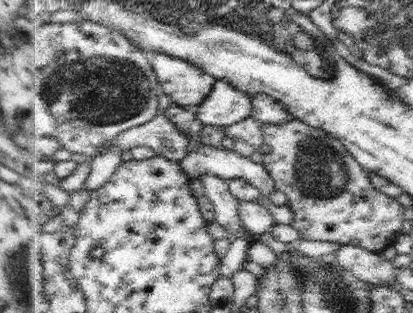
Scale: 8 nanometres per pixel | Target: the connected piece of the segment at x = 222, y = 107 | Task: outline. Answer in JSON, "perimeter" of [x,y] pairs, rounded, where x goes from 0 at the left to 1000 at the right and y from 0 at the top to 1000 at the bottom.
{"perimeter":[[[525,252],[516,300],[477,348],[494,399],[552,409],[610,374],[615,355],[613,304],[588,294],[554,256]]]}

